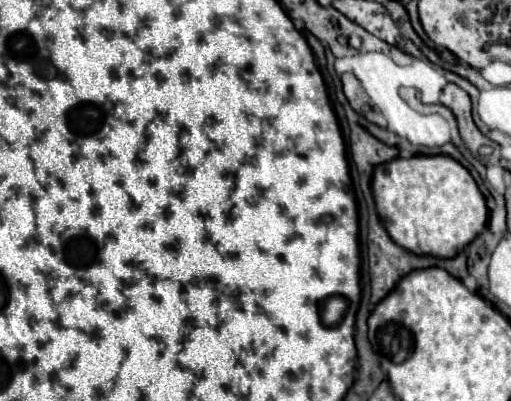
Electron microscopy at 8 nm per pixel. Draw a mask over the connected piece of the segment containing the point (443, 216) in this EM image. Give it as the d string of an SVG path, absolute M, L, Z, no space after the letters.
M416 155L410 159L396 157L392 159L392 163L382 163L374 171L372 193L374 193L378 215L390 239L416 255L432 255L442 259L456 257L460 251L464 251L468 243L476 239L476 235L486 227L488 221L488 207L476 181L472 179L466 167L462 167L456 159L446 155L432 155L432 157Z

